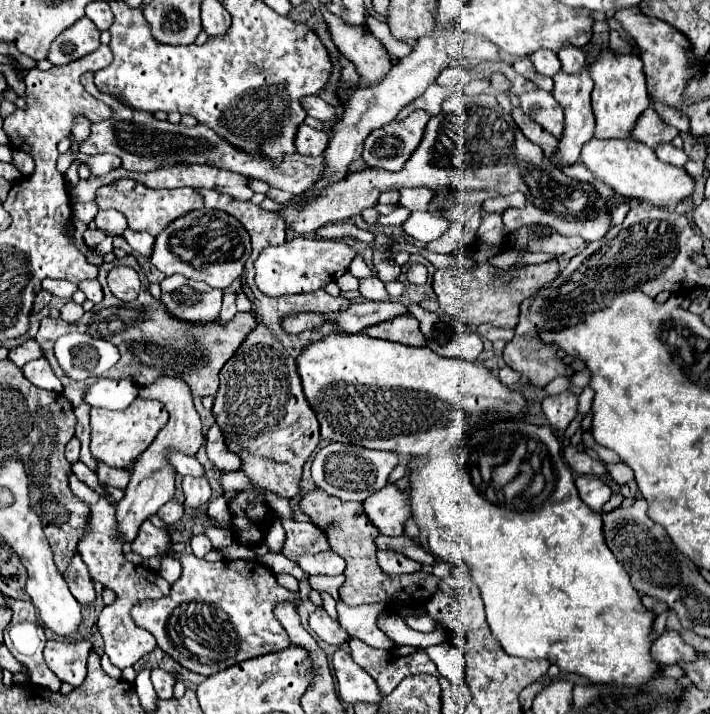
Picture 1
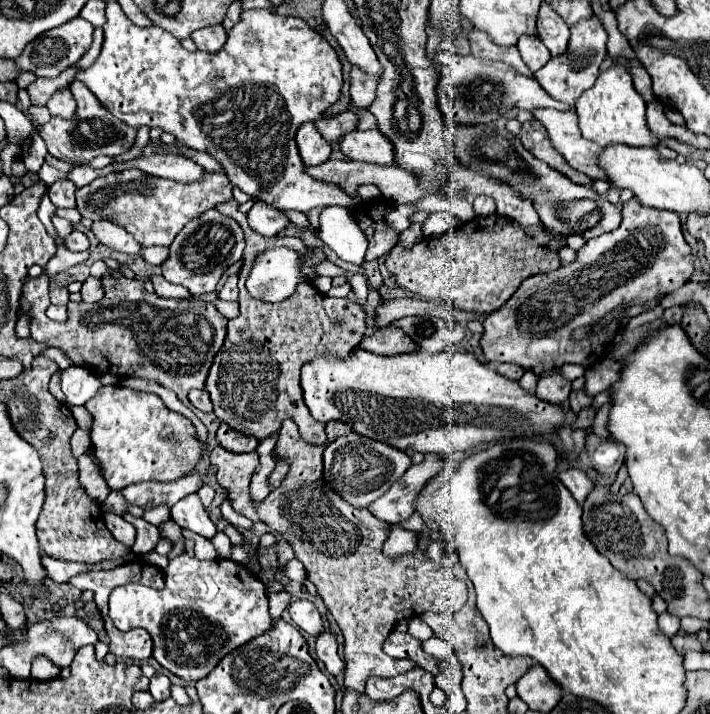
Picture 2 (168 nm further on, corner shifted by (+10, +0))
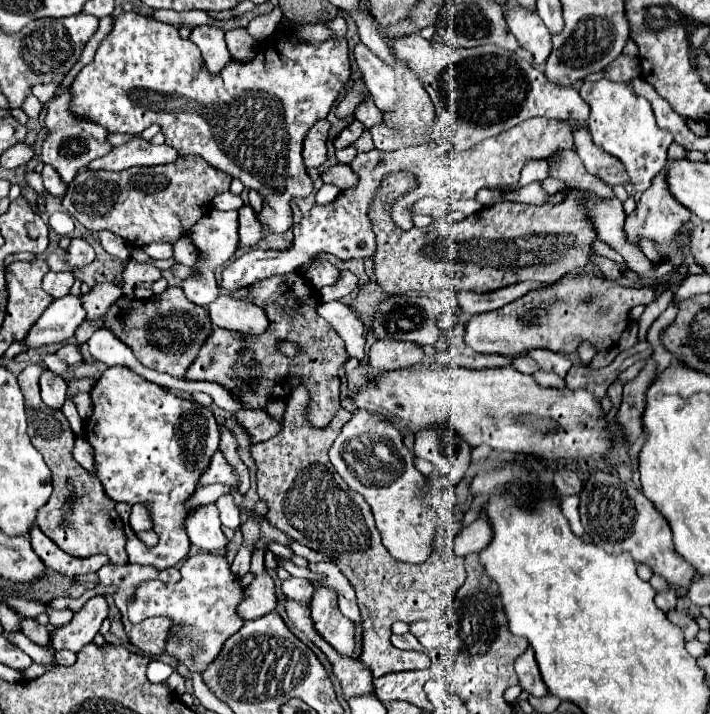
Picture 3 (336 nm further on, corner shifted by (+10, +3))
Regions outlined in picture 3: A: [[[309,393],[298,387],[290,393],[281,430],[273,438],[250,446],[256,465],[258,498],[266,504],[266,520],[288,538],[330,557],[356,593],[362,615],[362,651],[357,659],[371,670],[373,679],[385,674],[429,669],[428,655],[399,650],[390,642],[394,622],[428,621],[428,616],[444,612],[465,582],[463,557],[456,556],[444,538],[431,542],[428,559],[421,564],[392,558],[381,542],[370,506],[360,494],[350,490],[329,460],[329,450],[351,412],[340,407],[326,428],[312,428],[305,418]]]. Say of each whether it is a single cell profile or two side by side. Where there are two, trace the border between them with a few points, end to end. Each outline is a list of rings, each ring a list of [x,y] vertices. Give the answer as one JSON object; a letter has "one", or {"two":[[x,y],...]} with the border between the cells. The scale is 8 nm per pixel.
{"A":"one"}

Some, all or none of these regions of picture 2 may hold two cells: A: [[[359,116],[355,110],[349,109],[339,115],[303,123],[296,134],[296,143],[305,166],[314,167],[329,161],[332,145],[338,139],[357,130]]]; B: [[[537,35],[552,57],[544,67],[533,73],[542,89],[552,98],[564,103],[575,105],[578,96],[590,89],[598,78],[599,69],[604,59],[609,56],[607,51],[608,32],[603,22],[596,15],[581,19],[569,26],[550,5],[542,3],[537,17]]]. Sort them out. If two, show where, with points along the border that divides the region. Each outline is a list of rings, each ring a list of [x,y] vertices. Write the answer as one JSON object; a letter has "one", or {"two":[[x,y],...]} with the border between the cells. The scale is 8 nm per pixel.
{"A":{"two":[[315,122],[315,127],[320,134],[332,144]]},"B":{"two":[[569,26],[570,36],[565,50],[552,56]]}}

